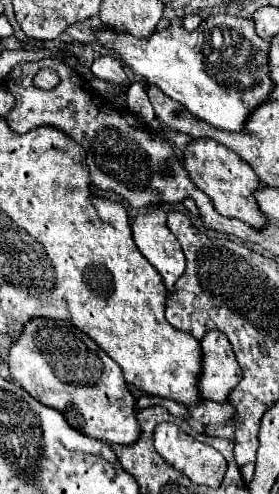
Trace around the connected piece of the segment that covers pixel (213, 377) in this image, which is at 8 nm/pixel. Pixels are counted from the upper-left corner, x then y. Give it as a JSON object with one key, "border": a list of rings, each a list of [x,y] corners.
{"border":[[[209,331],[201,339],[203,371],[199,375],[199,391],[203,399],[223,403],[229,391],[241,381],[241,367],[233,355],[229,339],[219,331]]]}

